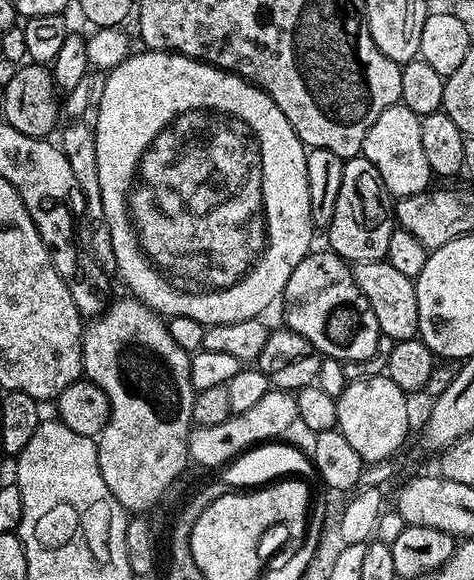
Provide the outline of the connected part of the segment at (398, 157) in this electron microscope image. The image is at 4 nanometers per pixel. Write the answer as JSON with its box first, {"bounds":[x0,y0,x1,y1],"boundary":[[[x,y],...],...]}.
{"bounds":[361,103,432,199],"boundary":[[[399,103],[385,109],[364,135],[361,156],[366,157],[372,167],[376,167],[383,190],[389,196],[391,193],[394,199],[425,193],[431,188],[432,174],[428,159],[424,156],[424,143],[420,140],[421,126],[418,114]]]}

